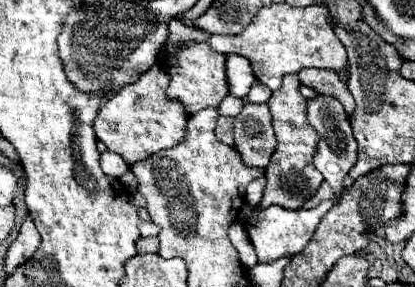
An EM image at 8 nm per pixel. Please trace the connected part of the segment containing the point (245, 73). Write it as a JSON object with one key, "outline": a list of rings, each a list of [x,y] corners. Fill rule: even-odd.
{"outline":[[[226,55],[226,74],[229,93],[235,97],[245,97],[255,81],[249,61],[240,55]]]}

